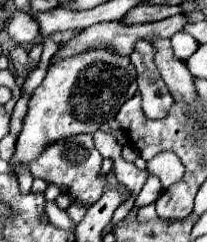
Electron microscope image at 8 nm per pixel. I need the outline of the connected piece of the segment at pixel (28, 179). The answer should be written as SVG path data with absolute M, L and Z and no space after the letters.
M18 165L16 175L18 175L18 181L20 181L20 191L22 193L28 193L30 187L32 187L32 175L30 175L28 167L26 165Z

